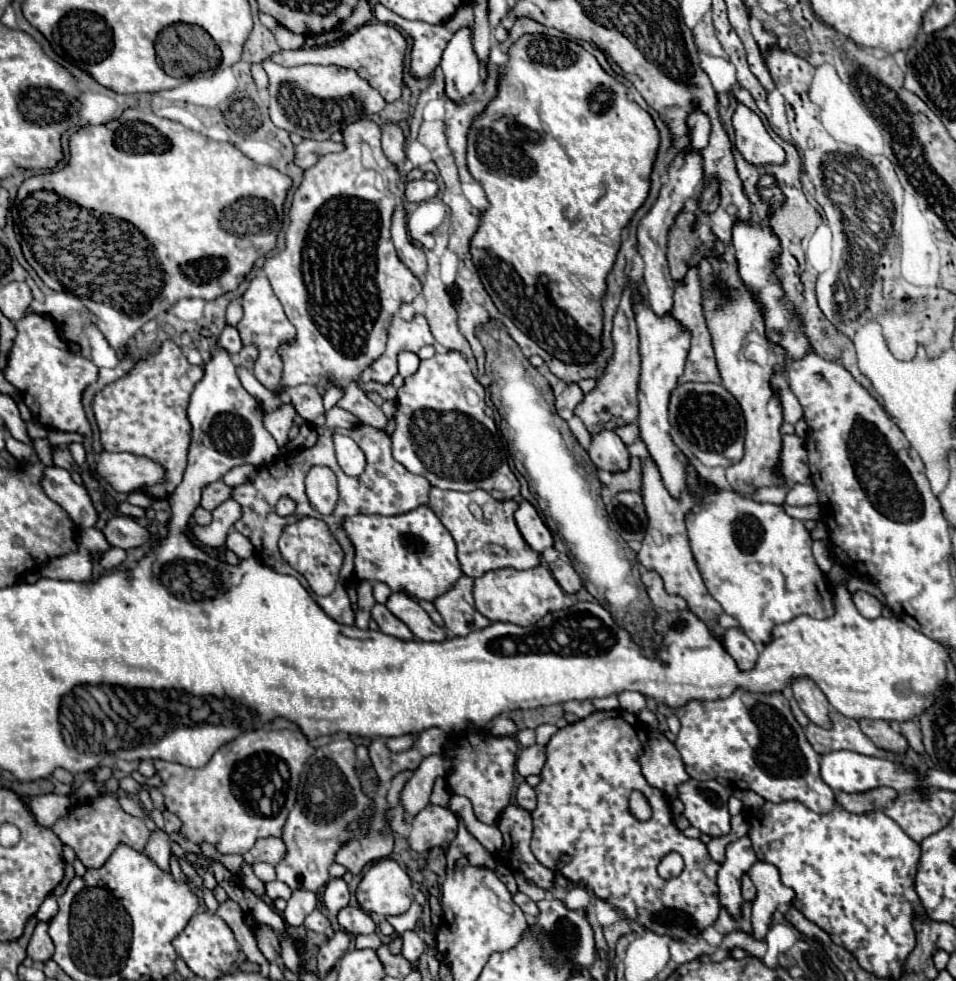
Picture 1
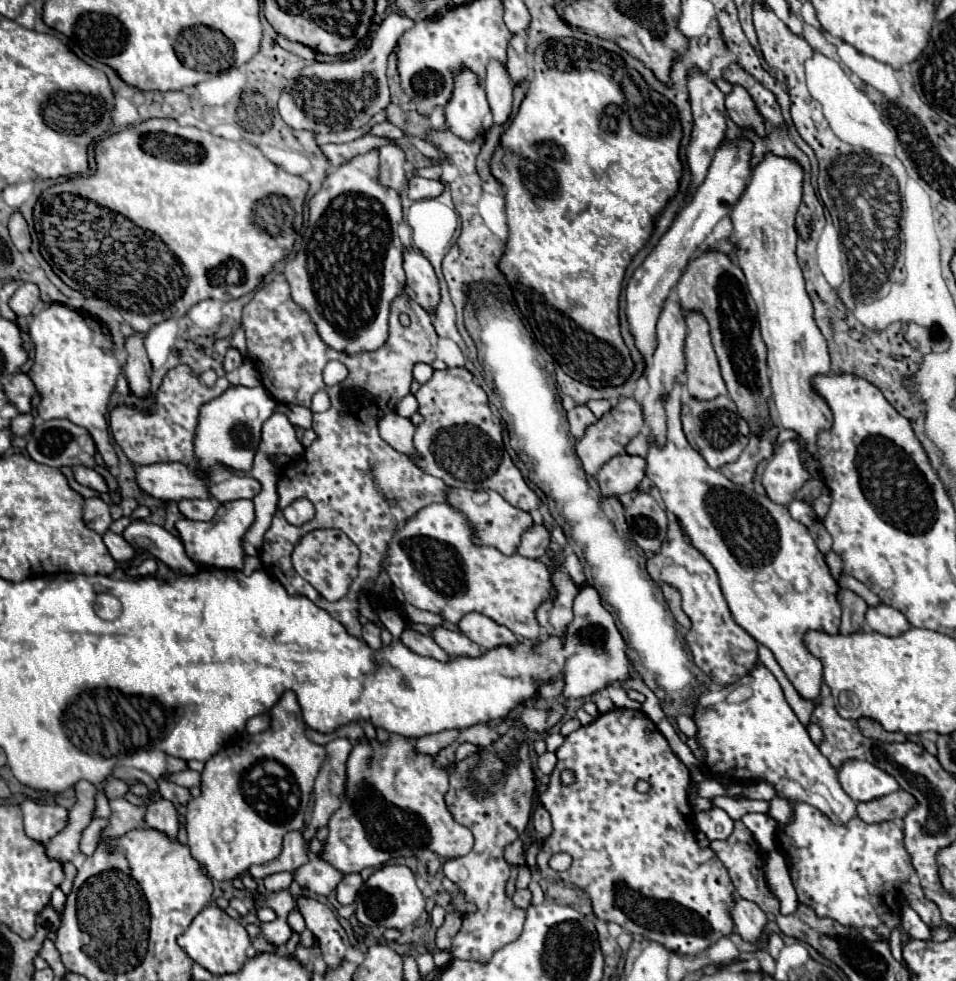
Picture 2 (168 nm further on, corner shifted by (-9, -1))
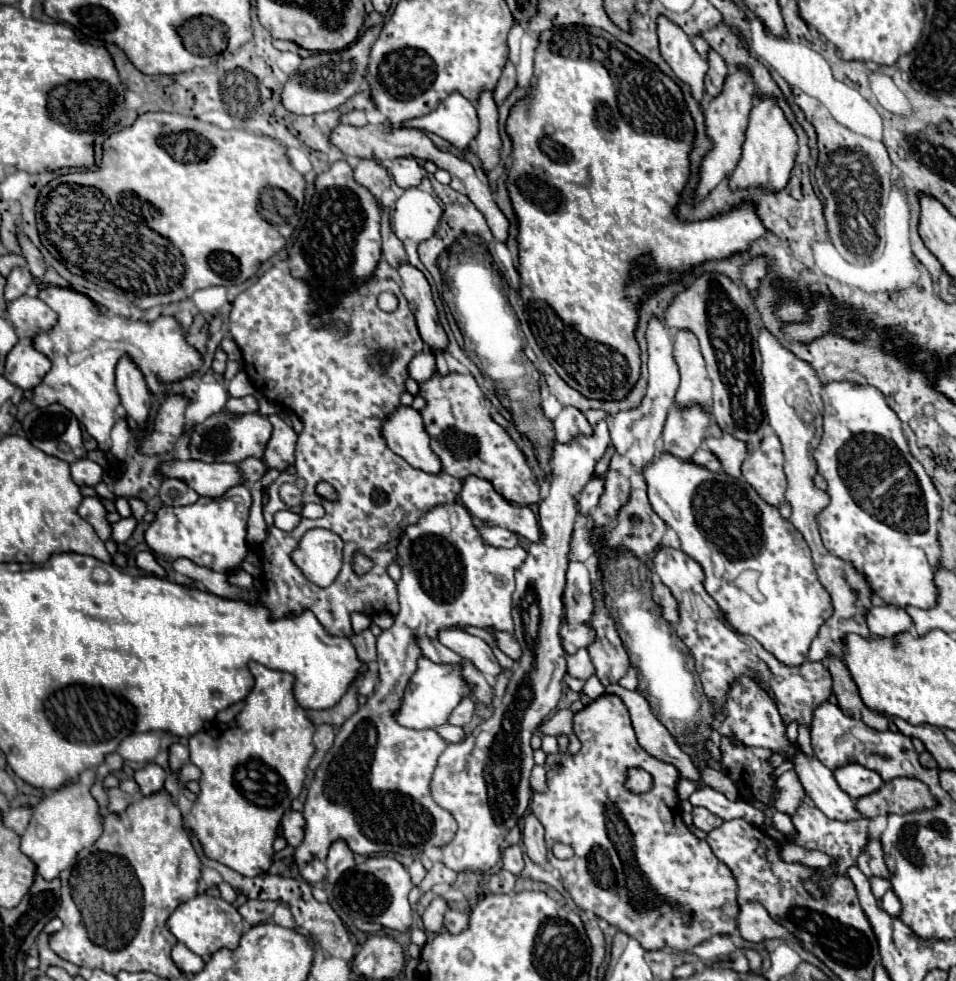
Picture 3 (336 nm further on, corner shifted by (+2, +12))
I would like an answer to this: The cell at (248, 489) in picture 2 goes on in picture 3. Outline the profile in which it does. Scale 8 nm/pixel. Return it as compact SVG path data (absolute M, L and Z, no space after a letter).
M246 458L244 462L238 464L238 470L240 470L242 478L244 478L248 484L254 484L254 482L258 482L258 480L264 476L266 464L264 464L262 460L258 460L258 458Z

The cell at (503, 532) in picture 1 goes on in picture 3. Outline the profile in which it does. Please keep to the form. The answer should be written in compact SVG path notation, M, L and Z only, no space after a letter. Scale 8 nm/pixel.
M468 476L462 482L460 498L472 516L482 524L508 528L532 542L540 538L540 528L534 512L528 506L516 506L504 500L500 494L496 494L488 480Z

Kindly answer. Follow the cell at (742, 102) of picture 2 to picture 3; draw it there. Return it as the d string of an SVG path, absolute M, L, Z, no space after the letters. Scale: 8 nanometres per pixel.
M710 50L708 54L708 64L710 64L710 70L706 74L706 94L716 98L716 94L720 94L720 90L724 88L724 78L728 76L728 68L722 56L716 54L714 50Z

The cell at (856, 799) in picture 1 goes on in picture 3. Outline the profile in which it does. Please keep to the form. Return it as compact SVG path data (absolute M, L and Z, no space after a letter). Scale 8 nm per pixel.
M894 778L892 782L884 782L876 794L858 798L854 804L862 816L876 818L880 814L908 814L930 808L936 800L924 782L914 778Z

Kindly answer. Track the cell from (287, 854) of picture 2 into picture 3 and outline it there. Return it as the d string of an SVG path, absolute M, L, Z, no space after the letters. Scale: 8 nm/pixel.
M286 812L284 818L282 818L282 832L284 832L284 838L286 842L296 848L302 838L304 838L304 816L300 812Z

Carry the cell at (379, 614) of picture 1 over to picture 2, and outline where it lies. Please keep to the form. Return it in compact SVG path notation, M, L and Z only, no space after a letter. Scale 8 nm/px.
M405 629L403 635L401 635L401 643L405 647L409 647L417 655L433 657L437 661L449 661L449 655L431 637L427 637L427 635L421 635L421 633L415 633L415 631Z

